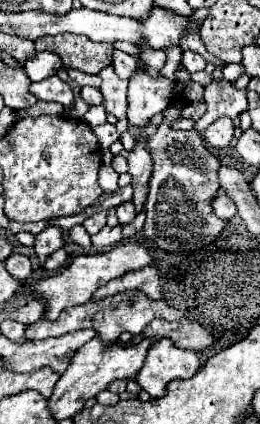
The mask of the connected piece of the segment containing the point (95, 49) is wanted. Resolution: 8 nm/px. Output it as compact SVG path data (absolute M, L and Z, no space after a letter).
M59 34L37 38L35 50L49 50L59 54L65 68L77 68L85 74L99 74L105 66L111 66L111 54L115 52L115 46L107 42L95 44L79 34Z

